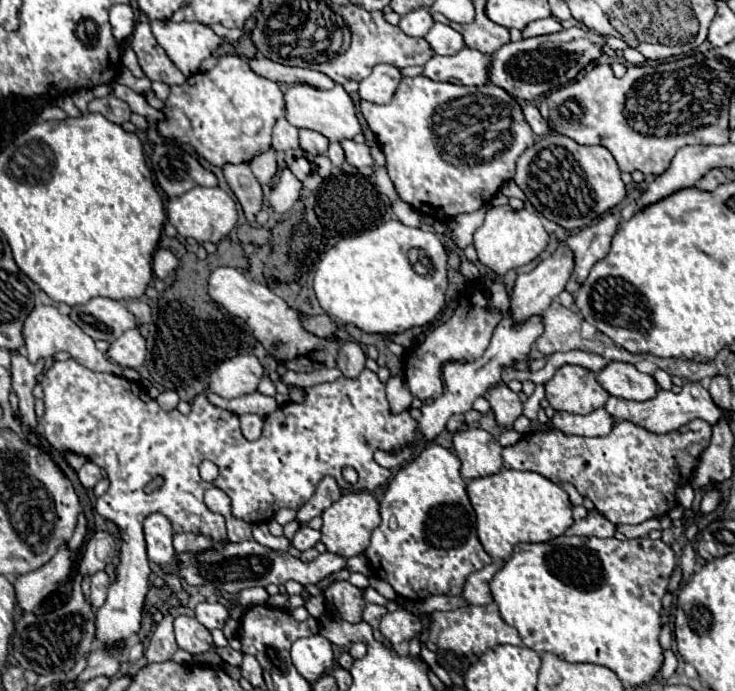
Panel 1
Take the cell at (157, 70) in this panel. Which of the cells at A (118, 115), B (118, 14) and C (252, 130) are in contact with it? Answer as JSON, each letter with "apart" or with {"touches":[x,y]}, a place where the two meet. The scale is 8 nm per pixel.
{"A":"apart","B":{"touches":[132,31]},"C":{"touches":[179,84]}}

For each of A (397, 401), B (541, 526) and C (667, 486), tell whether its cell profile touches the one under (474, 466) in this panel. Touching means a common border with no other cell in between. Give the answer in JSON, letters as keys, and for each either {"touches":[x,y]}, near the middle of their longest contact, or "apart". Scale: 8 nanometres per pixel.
{"A":"apart","B":{"touches":[485,476]},"C":{"touches":[502,458]}}

